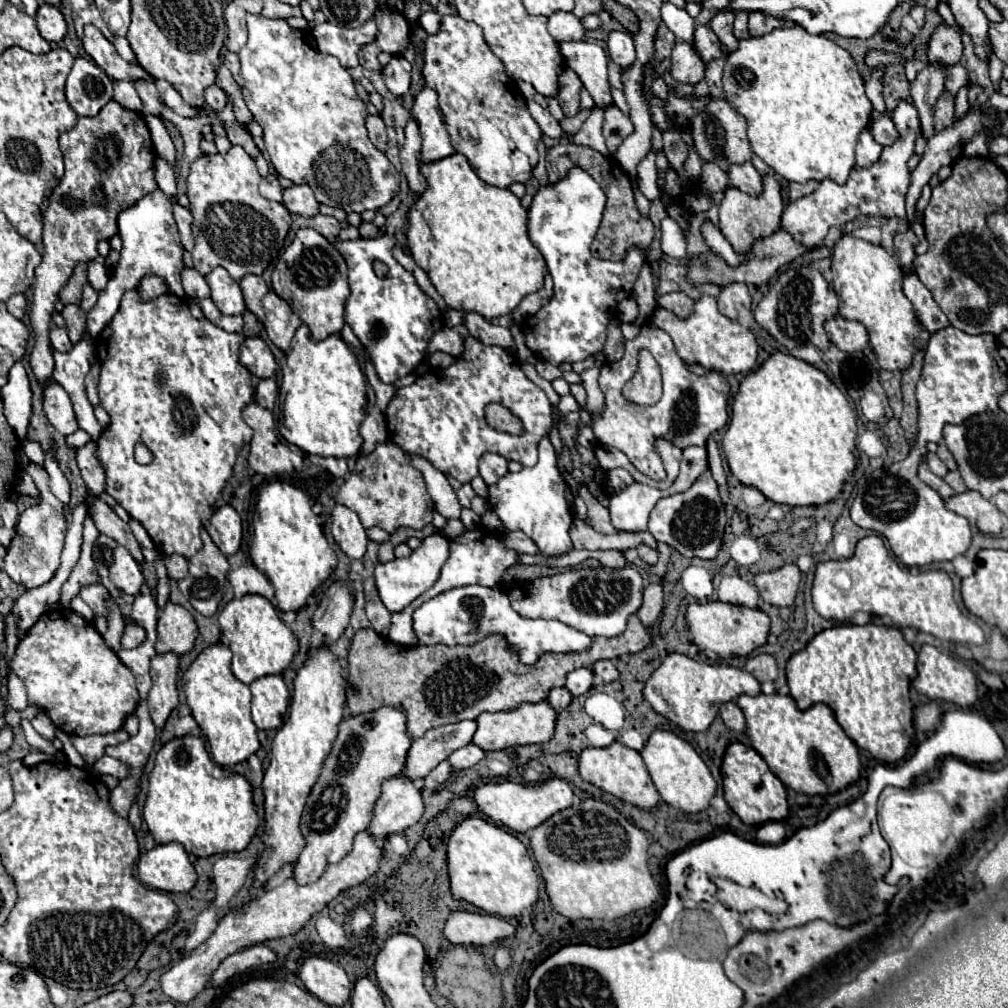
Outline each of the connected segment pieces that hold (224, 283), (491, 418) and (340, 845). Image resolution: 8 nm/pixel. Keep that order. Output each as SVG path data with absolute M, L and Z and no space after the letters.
M223 267L213 269L205 279L211 287L211 299L221 313L241 315L245 311L245 301L239 283L233 281Z
M489 403L485 415L487 415L487 423L497 431L507 431L513 435L523 433L523 427L519 427L519 421L499 403Z
M383 705L369 713L345 717L339 723L339 735L303 811L301 831L307 843L293 867L297 883L313 883L327 863L337 863L351 851L353 837L365 831L371 821L373 805L381 795L381 783L403 771L409 747L411 735L407 731L407 715L401 707Z

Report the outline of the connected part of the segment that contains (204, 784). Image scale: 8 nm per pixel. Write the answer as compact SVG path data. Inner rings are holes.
M185 735L165 743L149 775L149 791L143 807L143 819L155 843L181 843L195 857L243 851L259 827L251 785L245 777L225 773L211 761L201 737Z

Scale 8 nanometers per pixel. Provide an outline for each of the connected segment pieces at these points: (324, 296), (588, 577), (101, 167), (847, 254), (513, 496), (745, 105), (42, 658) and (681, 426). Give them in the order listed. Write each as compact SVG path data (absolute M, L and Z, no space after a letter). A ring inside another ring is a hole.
M299 229L293 243L285 249L283 257L273 269L273 291L285 299L295 315L311 329L315 339L335 335L343 327L343 309L349 295L347 265L333 243L323 239L313 229Z
M635 567L623 569L569 569L553 577L525 581L523 587L509 589L511 607L529 619L557 619L589 637L617 637L625 631L629 615L635 615L643 603L643 577Z
M109 101L99 115L79 117L71 131L59 135L59 145L65 161L65 175L49 197L49 207L43 213L43 251L41 265L35 269L31 327L35 345L29 355L29 365L35 379L47 387L53 383L53 349L49 341L51 315L59 291L69 281L73 267L81 261L97 257L97 241L117 235L117 215L157 189L155 183L155 149L149 129L141 113L127 111L115 101Z
M843 235L833 247L833 289L839 295L839 315L865 325L869 345L885 371L903 371L913 361L913 349L921 351L931 333L919 323L911 301L903 295L899 261L881 245Z
M545 435L539 443L539 461L535 467L523 467L519 473L507 473L495 485L489 487L489 505L509 531L523 531L541 549L543 555L565 555L571 551L569 529L573 523L573 511L565 499L565 479L557 471L555 449Z
M779 27L763 37L739 41L739 49L727 55L723 71L723 95L747 119L747 137L759 155L777 175L787 181L833 179L843 185L855 167L855 145L859 133L869 125L873 105L865 93L865 81L849 51L827 39L811 35L803 27Z
M67 607L43 613L25 633L11 659L11 673L23 681L29 703L43 707L67 735L115 733L139 703L133 673L107 647L95 625Z
M645 323L635 339L625 341L625 355L619 361L605 363L601 367L599 387L605 395L605 407L599 413L595 413L591 421L595 439L599 443L623 451L629 457L629 461L651 479L665 479L661 459L653 447L655 435L663 435L665 439L671 439L677 447L683 449L691 443L705 443L707 437L713 431L721 429L729 419L729 383L725 375L719 371L705 371L703 377L691 373L677 355L671 337L651 323ZM641 349L646 349L655 357L663 375L663 399L659 399L655 407L635 405L627 401L623 395L623 385L635 374Z

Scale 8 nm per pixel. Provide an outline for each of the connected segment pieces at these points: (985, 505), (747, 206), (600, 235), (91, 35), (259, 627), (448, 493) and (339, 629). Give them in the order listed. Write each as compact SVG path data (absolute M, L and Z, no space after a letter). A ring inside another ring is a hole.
M965 491L953 495L947 501L947 509L965 517L981 533L999 535L1003 529L1003 513L995 507L993 501L981 497L977 491Z
M765 173L761 177L763 181L763 191L761 195L749 195L739 191L737 187L727 187L723 201L719 205L719 227L721 233L725 235L725 239L733 245L735 251L745 253L749 251L749 247L755 243L755 239L761 237L769 237L775 231L779 231L779 215L783 211L783 201L781 201L781 187L775 179L775 175Z
M557 143L547 153L549 181L555 183L555 179L559 179L559 175L563 175L563 171L567 171L567 167L575 167L575 163L579 163L579 167L587 167L587 171L591 171L591 175L595 175L595 181L603 187L603 191L607 195L607 207L603 213L601 229L597 231L597 235L591 243L591 255L595 255L599 259L623 259L627 247L631 247L631 245L641 245L643 249L647 249L653 239L653 223L649 217L643 217L639 213L627 173L613 159L605 159L591 147L573 145L573 143L567 143L567 145Z
M85 25L85 35L83 35L83 47L85 51L93 57L93 61L115 81L125 80L135 83L139 79L145 81L155 81L141 65L125 61L115 45L95 27L95 25Z
M243 595L241 599L231 599L219 613L219 625L223 637L229 641L229 649L233 651L233 675L245 685L265 675L283 673L299 649L293 631L277 617L271 601L261 595Z
M409 455L411 457L411 463L417 471L423 473L425 477L425 485L427 485L427 491L435 503L435 509L445 515L447 519L453 519L453 517L459 517L459 511L461 511L461 505L457 501L457 495L453 491L453 487L449 485L447 477L435 469L427 459L419 457L419 455Z
M347 581L333 583L325 591L311 619L313 629L321 633L321 645L331 647L343 635L349 623L351 609L353 609L353 595L349 591L349 583Z

